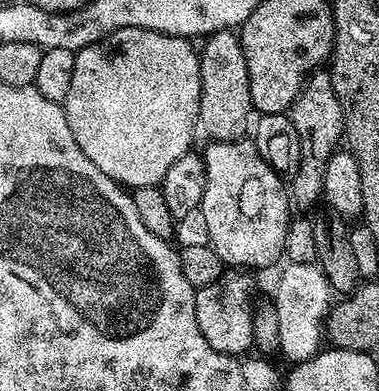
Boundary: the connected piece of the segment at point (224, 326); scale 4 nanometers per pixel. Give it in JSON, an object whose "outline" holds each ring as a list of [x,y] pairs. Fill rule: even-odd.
{"outline":[[[227,269],[213,285],[205,285],[195,292],[195,308],[197,309],[197,325],[201,325],[201,333],[205,333],[205,341],[226,355],[243,357],[247,350],[254,346],[255,308],[251,301],[251,292],[255,289],[255,281],[243,269]]]}

